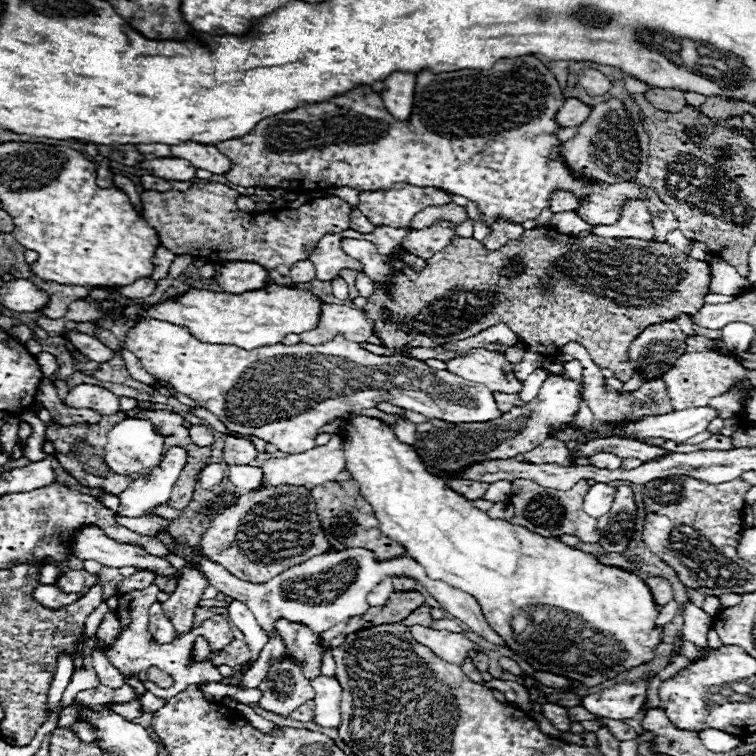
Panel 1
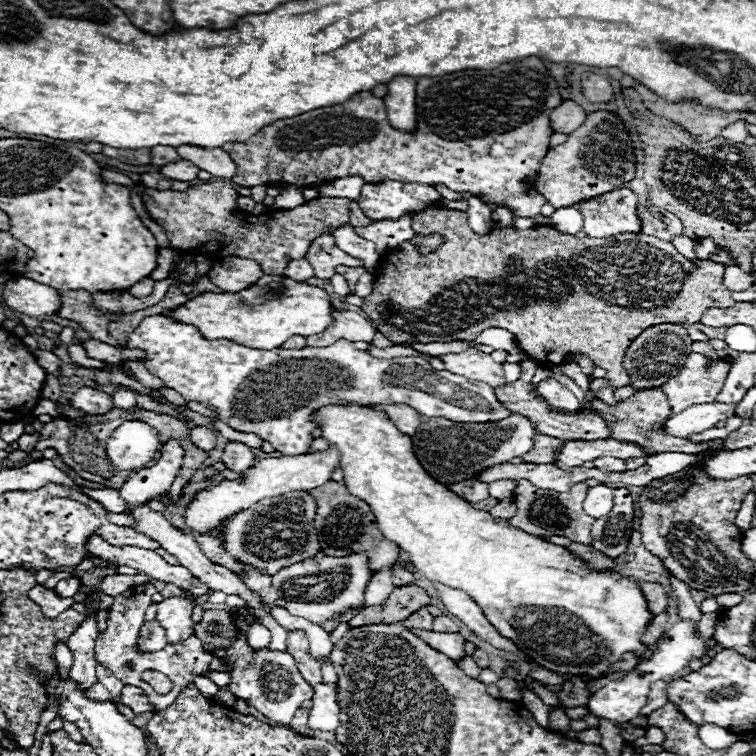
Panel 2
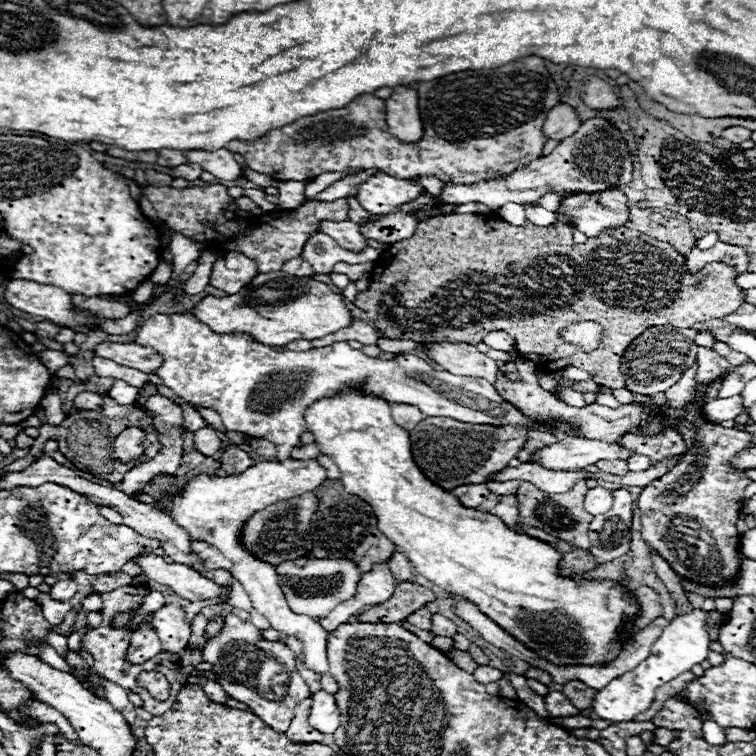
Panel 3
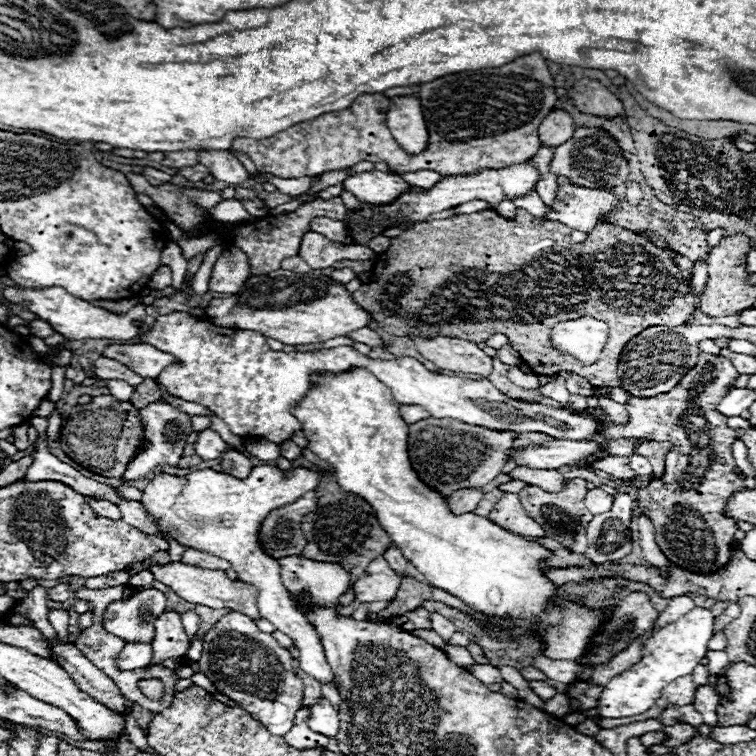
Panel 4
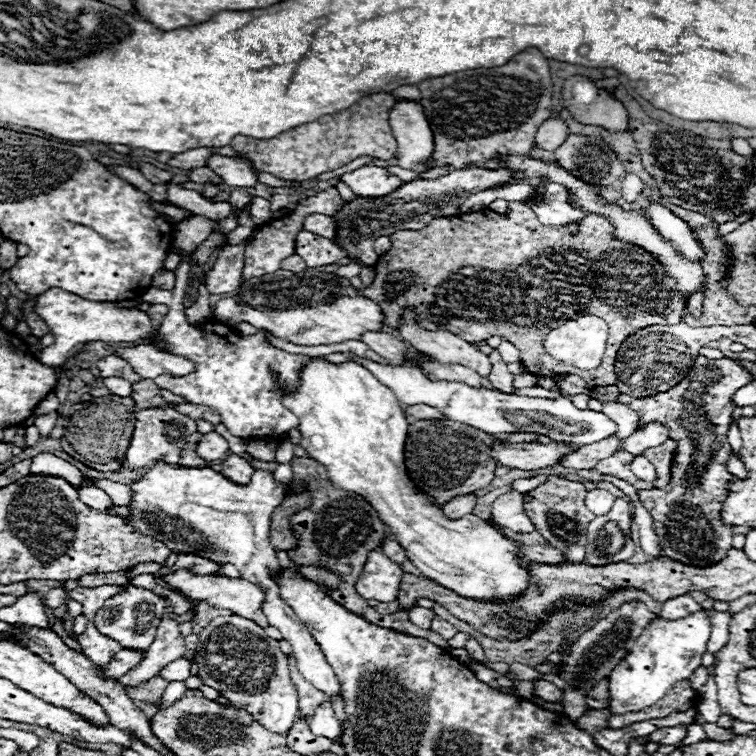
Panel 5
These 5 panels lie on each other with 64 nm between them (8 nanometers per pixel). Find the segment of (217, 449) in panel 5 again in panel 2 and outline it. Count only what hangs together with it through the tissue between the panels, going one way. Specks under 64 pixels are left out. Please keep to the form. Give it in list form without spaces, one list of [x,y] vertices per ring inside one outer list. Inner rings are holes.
[[[196,426],[190,430],[190,440],[194,442],[196,448],[204,452],[212,452],[216,448],[216,434],[204,426]]]

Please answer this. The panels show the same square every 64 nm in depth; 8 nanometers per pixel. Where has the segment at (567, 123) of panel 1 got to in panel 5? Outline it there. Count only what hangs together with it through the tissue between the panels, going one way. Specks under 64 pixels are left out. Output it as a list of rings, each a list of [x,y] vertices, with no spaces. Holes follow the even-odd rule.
[[[548,118],[536,132],[536,148],[556,150],[568,138],[568,128],[560,118]]]

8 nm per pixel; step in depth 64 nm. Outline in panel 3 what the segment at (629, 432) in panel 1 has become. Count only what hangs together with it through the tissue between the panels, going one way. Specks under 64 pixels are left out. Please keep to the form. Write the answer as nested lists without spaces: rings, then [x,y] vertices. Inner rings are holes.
[[[730,396],[730,398],[716,398],[706,402],[704,406],[704,414],[708,416],[708,420],[712,422],[724,422],[724,420],[734,420],[738,414],[742,414],[744,404],[742,404],[742,396]]]

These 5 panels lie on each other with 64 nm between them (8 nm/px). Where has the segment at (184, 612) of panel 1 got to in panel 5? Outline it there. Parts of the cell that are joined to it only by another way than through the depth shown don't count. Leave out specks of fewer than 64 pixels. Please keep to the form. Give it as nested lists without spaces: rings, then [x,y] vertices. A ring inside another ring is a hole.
[[[164,618],[160,620],[156,640],[144,654],[144,662],[140,666],[134,666],[128,674],[118,678],[120,686],[136,686],[136,684],[146,684],[150,678],[154,678],[168,662],[182,658],[186,646],[184,638],[180,636],[176,620]]]

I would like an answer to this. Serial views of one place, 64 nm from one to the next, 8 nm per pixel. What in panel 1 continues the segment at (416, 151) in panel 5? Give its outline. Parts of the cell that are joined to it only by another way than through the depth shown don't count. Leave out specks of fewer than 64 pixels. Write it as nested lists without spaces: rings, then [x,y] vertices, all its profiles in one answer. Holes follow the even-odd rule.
[[[408,72],[390,74],[388,80],[384,80],[386,88],[382,92],[382,100],[386,110],[396,120],[410,118],[414,106],[414,84],[416,84],[416,74],[408,74]]]

